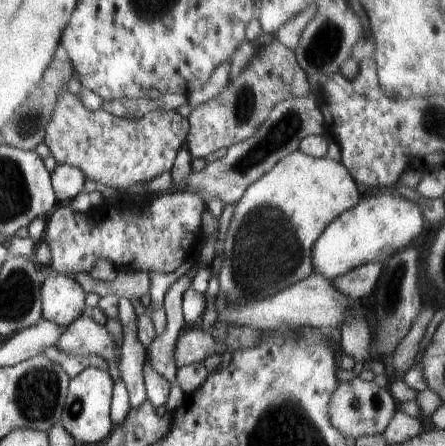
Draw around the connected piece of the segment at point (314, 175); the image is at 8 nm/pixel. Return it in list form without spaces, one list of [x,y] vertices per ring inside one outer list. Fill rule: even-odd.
[[[299,150],[281,158],[270,172],[246,188],[244,196],[234,206],[226,240],[221,240],[218,248],[223,253],[218,270],[219,298],[222,301],[228,300],[230,304],[266,300],[314,273],[314,243],[332,220],[360,202],[362,196],[357,186],[350,172],[339,161],[328,160],[326,157],[314,158]]]

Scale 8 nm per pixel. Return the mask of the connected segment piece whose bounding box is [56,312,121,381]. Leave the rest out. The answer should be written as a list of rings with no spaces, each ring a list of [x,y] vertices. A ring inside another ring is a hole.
[[[90,313],[83,314],[74,324],[66,327],[62,336],[58,338],[57,348],[64,354],[76,356],[100,356],[110,365],[109,373],[116,381],[120,378],[121,366],[117,366],[115,356],[116,341],[105,325],[98,324]]]

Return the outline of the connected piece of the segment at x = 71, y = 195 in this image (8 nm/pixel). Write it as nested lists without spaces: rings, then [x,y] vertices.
[[[57,165],[51,174],[51,183],[59,204],[67,204],[83,191],[87,178],[80,168],[70,165]]]

